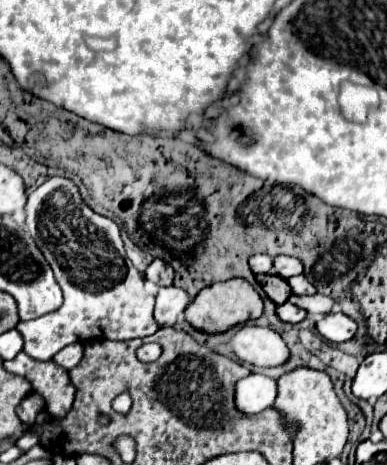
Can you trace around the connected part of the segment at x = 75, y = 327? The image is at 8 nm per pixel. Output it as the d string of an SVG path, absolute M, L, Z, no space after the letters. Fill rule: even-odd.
M54 176L38 186L26 204L26 226L30 236L34 238L36 246L42 250L46 262L54 270L54 278L64 292L64 304L54 310L52 314L44 314L36 320L18 322L16 330L24 338L24 352L36 360L50 360L56 352L64 346L74 342L90 342L90 340L132 340L132 338L146 338L158 330L158 324L152 316L154 310L154 296L144 292L144 280L134 268L134 264L126 258L120 228L114 220L96 214L80 196L78 186L64 178Z

